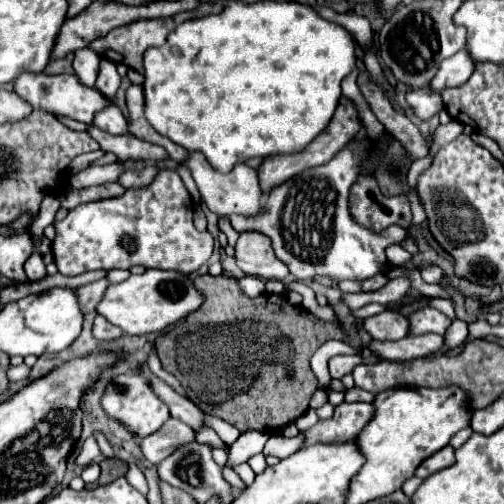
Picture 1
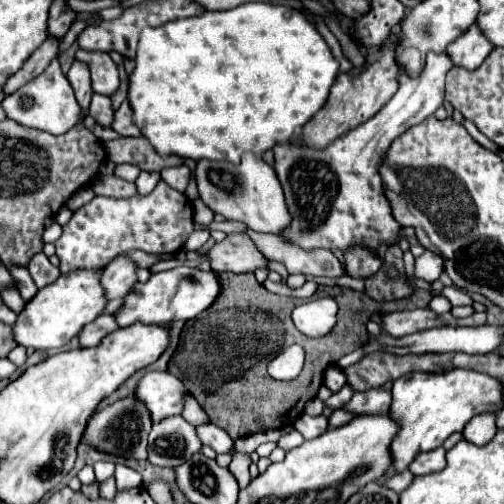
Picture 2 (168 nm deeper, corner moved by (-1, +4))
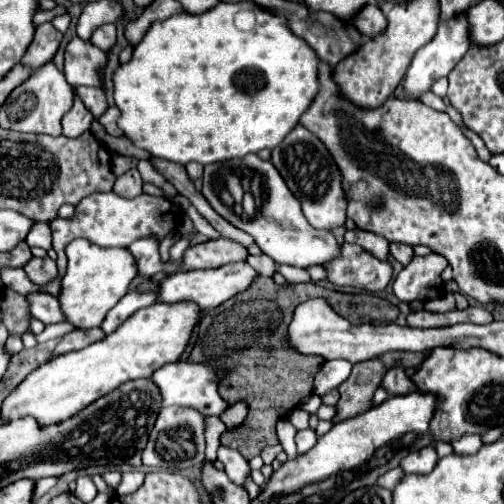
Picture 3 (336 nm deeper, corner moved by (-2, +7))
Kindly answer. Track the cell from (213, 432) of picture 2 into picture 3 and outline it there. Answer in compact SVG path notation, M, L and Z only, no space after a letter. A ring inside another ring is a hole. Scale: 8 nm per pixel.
M228 447L218 449L218 461L224 465L224 471L230 477L230 481L244 487L244 481L250 477L248 461L244 461L244 457L240 457L240 453L236 453L234 449L228 449Z

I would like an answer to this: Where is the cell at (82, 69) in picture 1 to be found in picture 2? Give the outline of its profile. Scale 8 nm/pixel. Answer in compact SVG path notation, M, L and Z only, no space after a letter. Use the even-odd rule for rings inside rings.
M73 60L71 68L69 68L69 74L67 74L73 90L75 90L75 96L83 108L83 116L87 114L87 108L89 108L89 100L93 96L93 88L91 88L91 74L89 74L89 68L85 62L79 62L79 60Z

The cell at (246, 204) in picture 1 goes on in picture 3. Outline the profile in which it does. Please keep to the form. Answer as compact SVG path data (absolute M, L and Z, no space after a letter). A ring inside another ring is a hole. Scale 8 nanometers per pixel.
M248 155L244 159L236 159L230 165L244 165L248 169L252 169L256 175L262 177L262 183L266 187L266 199L262 201L262 207L258 207L256 217L254 219L242 219L238 217L232 207L226 207L222 203L222 199L214 193L214 181L220 179L220 175L224 175L224 171L228 169L228 165L206 165L204 167L204 187L202 187L202 195L206 197L206 201L212 205L212 209L222 215L226 221L230 221L234 227L242 229L244 233L254 237L254 243L262 249L262 253L266 253L268 257L272 257L276 263L286 263L286 265L294 265L294 267L312 267L312 265L328 265L330 261L334 261L336 257L340 257L340 245L336 241L336 237L330 231L318 231L314 229L302 209L300 209L300 201L290 193L290 189L286 187L284 179L280 177L280 173L276 171L276 167L270 161L262 161L258 155Z

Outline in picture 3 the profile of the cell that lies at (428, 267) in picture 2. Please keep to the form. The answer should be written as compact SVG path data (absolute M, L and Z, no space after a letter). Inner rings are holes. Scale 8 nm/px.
M430 253L428 257L414 257L396 277L394 295L404 301L428 301L442 297L442 279L440 273L448 261L444 257Z

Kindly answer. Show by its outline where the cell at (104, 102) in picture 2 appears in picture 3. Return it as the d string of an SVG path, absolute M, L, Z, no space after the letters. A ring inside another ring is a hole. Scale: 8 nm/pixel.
M74 87L74 95L80 97L80 101L86 105L86 109L88 109L96 119L98 119L98 117L106 111L106 107L108 107L106 95L104 95L104 91L102 91L100 87Z

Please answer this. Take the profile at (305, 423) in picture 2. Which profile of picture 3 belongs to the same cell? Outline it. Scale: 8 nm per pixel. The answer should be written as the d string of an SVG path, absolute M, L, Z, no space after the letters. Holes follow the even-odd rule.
M304 429L296 433L296 447L298 447L298 455L304 455L306 451L310 451L316 445L316 433L312 429Z

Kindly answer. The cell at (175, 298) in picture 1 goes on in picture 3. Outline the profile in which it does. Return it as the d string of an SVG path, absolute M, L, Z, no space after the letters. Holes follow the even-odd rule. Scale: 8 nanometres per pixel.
M238 261L238 263L228 263L222 265L218 269L208 269L208 271L188 271L188 273L172 273L162 281L160 287L160 295L158 301L164 303L178 303L182 299L186 301L194 301L200 305L202 311L218 307L220 303L228 301L230 297L234 297L236 293L248 289L252 285L252 281L258 277L258 271L252 269L246 261Z

